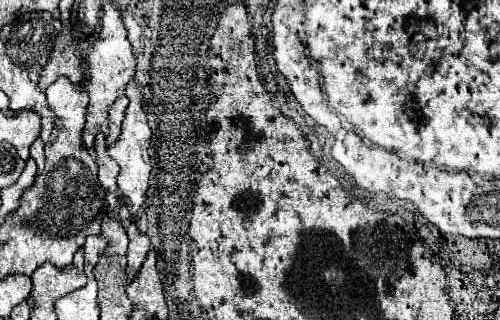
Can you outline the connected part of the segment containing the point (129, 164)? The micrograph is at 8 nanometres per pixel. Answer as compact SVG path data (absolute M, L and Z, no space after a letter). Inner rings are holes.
M137 82L127 84L127 98L129 98L129 106L125 112L125 120L123 120L123 128L121 134L117 138L117 142L113 146L109 146L109 154L111 158L121 166L121 174L119 174L119 188L121 192L129 198L131 202L131 212L137 218L139 210L145 204L147 198L147 188L149 188L149 176L151 176L151 162L149 162L149 138L151 138L151 128L147 124L147 118L143 114L141 102L143 102L143 94L141 94L141 86Z

